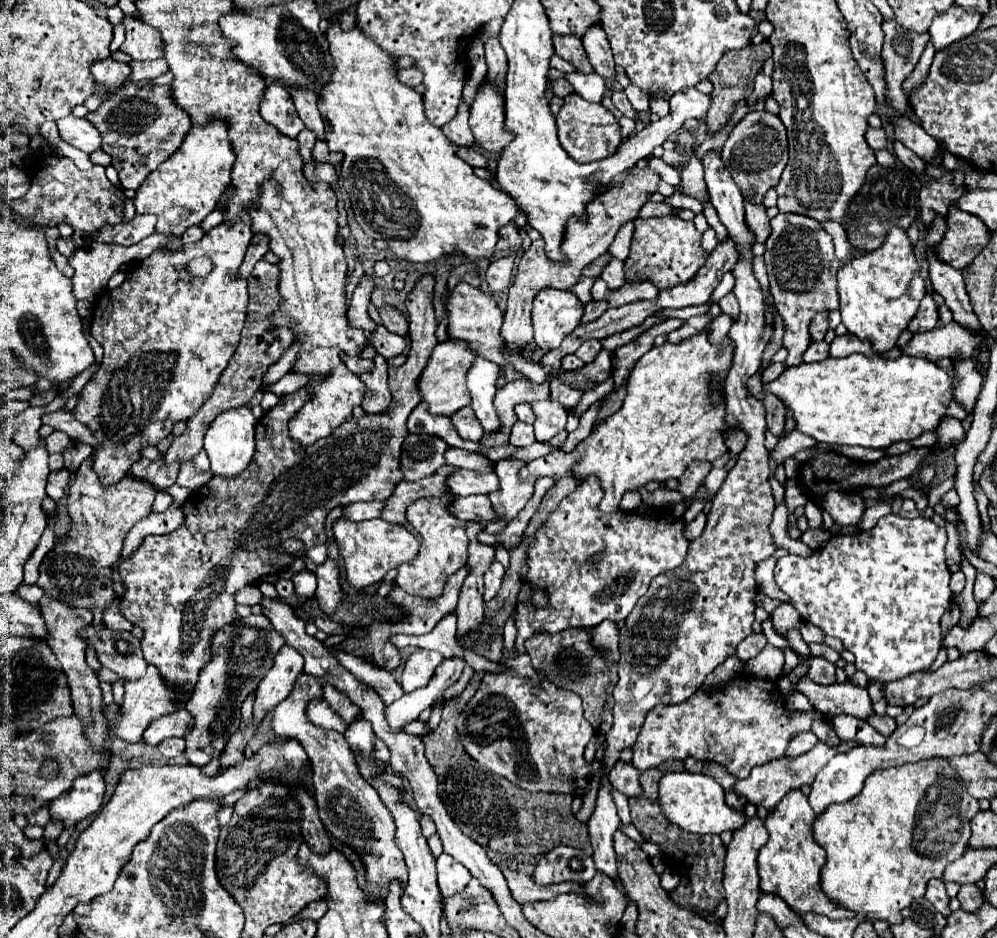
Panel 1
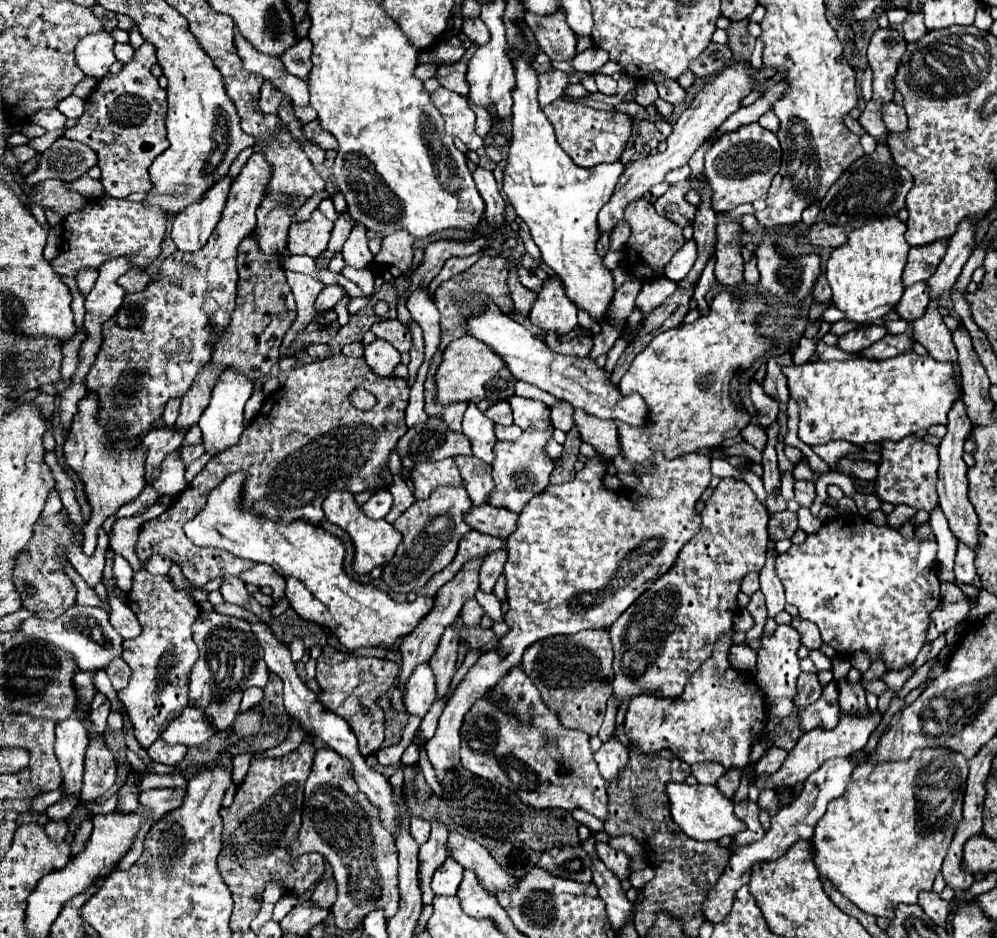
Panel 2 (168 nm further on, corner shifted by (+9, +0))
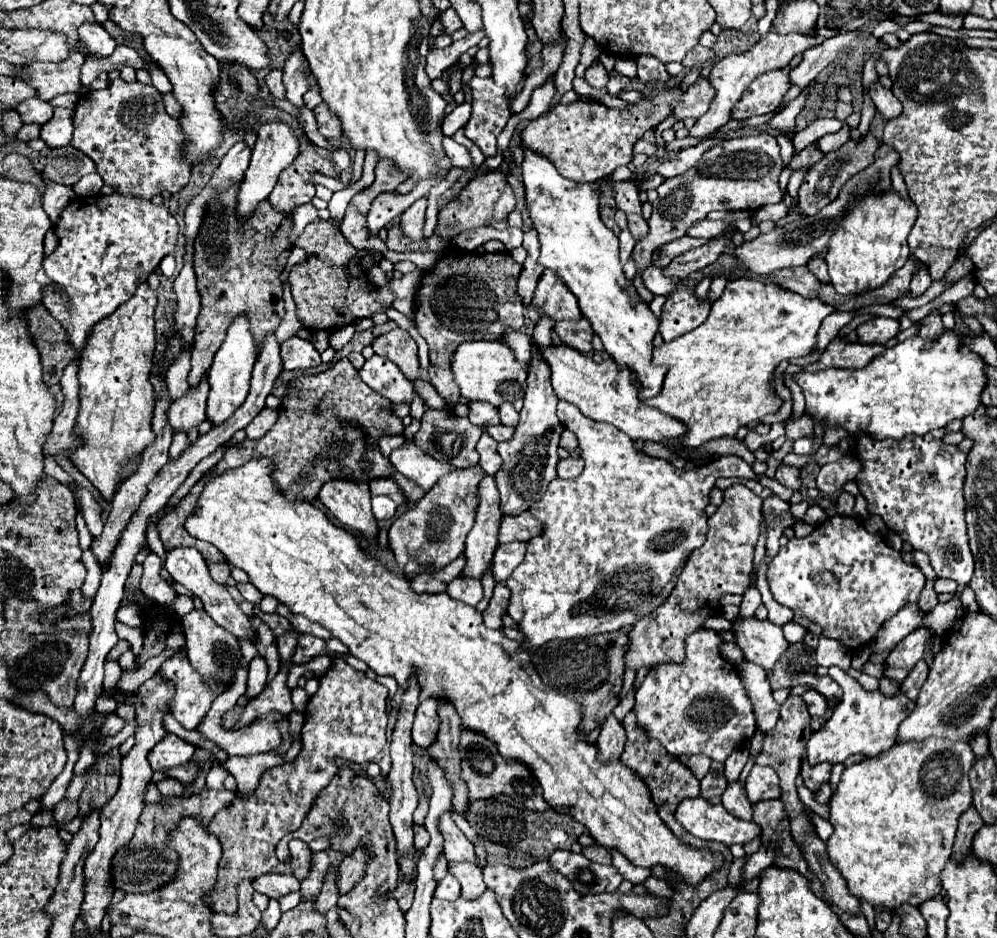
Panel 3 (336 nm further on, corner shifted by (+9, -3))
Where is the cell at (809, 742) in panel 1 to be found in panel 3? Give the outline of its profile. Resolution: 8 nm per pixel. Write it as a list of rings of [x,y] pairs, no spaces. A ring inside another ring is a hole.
[[[754,766],[746,778],[746,794],[752,804],[780,796],[778,774],[770,766]]]

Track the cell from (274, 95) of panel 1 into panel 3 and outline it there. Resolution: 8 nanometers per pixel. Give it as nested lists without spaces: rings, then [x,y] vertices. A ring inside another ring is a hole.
[[[270,70],[270,74],[266,76],[266,86],[272,92],[272,96],[276,98],[284,98],[284,86],[282,86],[282,70]]]

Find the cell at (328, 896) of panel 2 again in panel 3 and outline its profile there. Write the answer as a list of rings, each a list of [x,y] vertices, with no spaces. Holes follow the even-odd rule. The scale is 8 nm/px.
[[[358,850],[350,858],[342,860],[340,870],[338,870],[338,892],[340,894],[350,892],[352,886],[362,878],[364,866],[366,866],[366,858],[368,858],[368,852],[366,850]]]

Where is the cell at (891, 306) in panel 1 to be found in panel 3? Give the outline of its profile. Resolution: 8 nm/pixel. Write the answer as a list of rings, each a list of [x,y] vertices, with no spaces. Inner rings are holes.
[[[894,190],[884,196],[870,196],[852,208],[842,226],[834,232],[826,252],[828,274],[838,294],[862,294],[882,286],[910,258],[906,238],[918,212],[912,200],[902,200]]]

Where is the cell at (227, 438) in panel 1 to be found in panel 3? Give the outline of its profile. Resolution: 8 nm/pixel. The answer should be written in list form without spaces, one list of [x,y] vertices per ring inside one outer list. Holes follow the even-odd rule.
[[[238,316],[238,320],[234,320],[232,326],[228,328],[226,340],[222,342],[220,350],[214,356],[212,368],[208,370],[210,396],[208,396],[206,416],[212,426],[226,422],[244,404],[244,400],[248,396],[248,388],[250,388],[250,378],[252,378],[250,374],[252,374],[254,360],[256,360],[256,352],[254,352],[254,340],[250,334],[248,320],[244,316]]]

